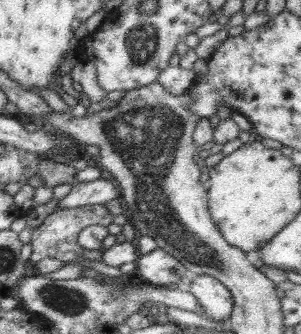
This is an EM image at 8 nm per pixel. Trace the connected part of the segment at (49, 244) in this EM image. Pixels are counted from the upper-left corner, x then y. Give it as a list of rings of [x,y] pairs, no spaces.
[[[87,205],[77,208],[57,208],[52,215],[49,215],[40,226],[36,227],[32,234],[32,257],[29,259],[30,268],[37,274],[35,265],[45,258],[54,258],[64,263],[73,261],[84,261],[85,259],[100,261],[100,251],[88,251],[77,244],[77,237],[82,229],[94,224],[108,227],[114,217],[104,205]]]

